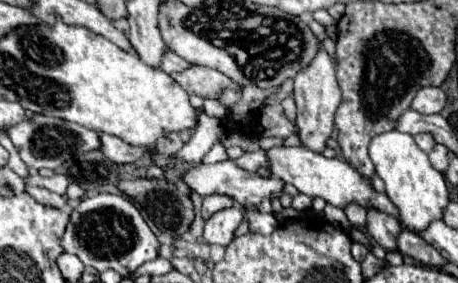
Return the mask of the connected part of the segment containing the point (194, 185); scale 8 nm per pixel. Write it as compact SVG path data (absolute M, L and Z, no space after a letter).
M225 160L225 162L217 162L217 164L195 164L191 166L185 174L183 174L183 182L189 186L191 192L199 194L201 198L209 196L209 194L223 194L233 198L237 204L241 204L243 208L251 208L251 206L259 206L263 198L271 198L271 196L281 196L283 192L283 184L279 178L261 178L259 174L249 174L243 168L239 168L233 160Z

